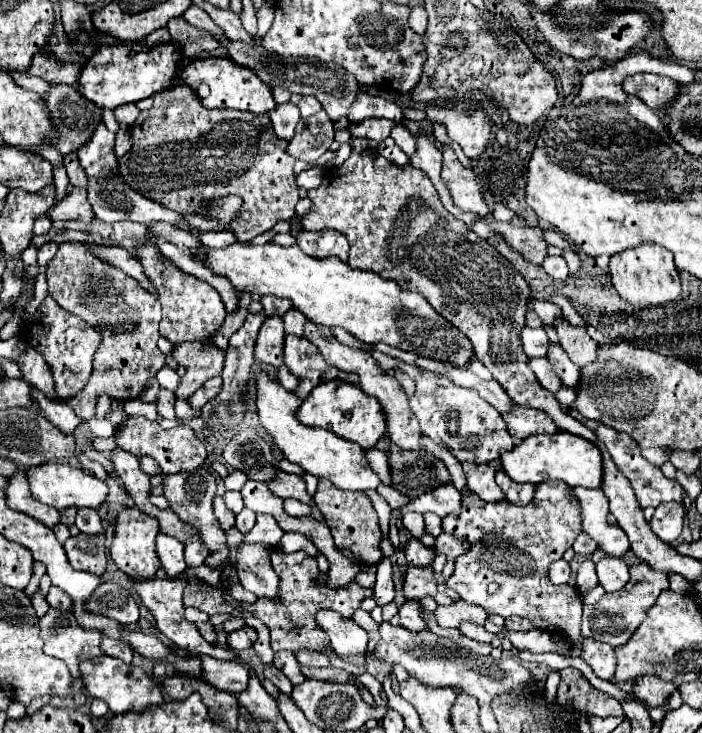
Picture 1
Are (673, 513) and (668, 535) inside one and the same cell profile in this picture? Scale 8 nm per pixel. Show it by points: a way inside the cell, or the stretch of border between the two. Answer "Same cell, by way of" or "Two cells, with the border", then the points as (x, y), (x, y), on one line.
Same cell, by way of (673, 524)

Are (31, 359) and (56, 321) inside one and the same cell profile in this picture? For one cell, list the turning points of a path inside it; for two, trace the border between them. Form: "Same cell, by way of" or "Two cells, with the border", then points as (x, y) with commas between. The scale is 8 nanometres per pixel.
Two cells, with the border (28, 346), (35, 348), (45, 357), (50, 365), (53, 377), (55, 378), (54, 390), (56, 398)

